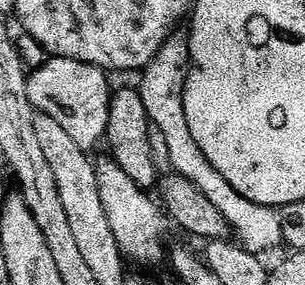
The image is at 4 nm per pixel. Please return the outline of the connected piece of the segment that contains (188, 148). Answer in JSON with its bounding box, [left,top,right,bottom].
[141,35,283,255]

